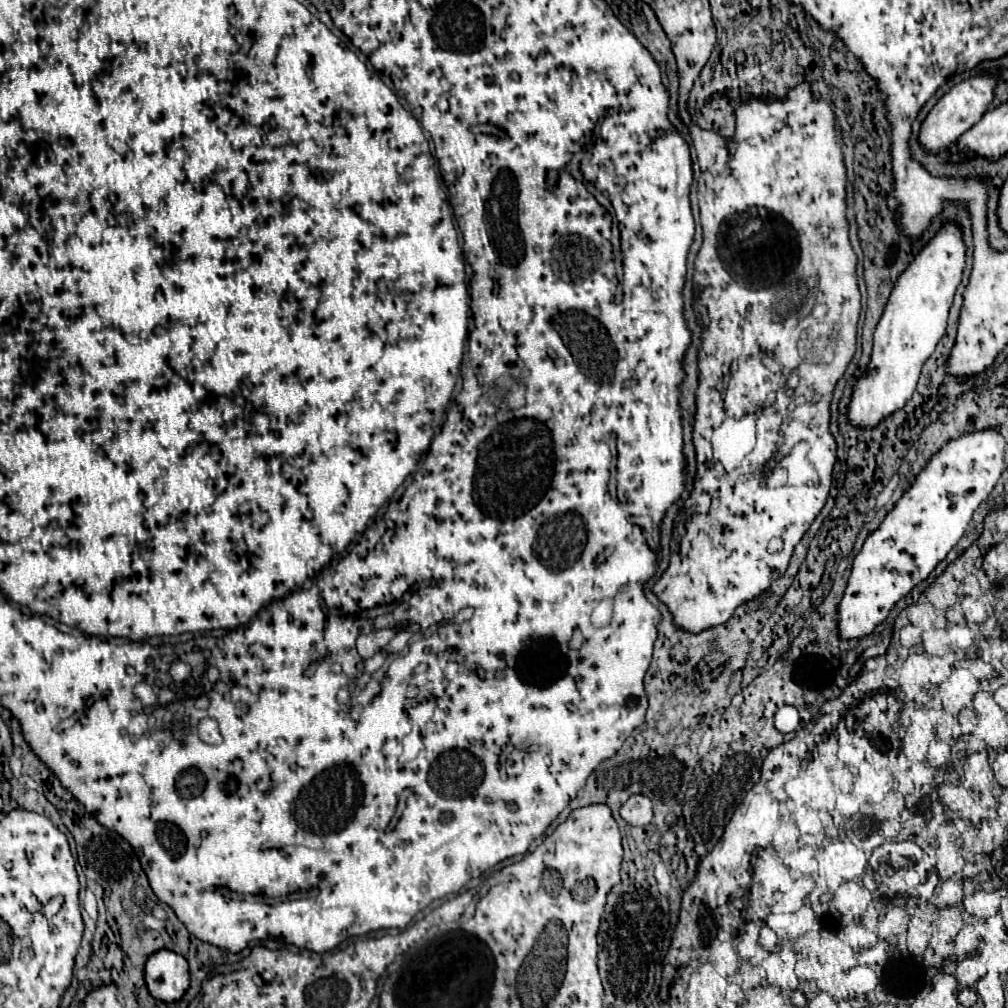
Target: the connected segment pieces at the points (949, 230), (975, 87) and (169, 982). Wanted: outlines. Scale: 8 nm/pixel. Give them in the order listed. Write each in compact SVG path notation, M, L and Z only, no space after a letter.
M954 223L942 227L936 237L914 257L908 271L900 275L886 303L884 315L874 331L874 349L866 373L854 383L848 405L848 421L854 427L874 429L886 417L900 411L910 401L920 369L932 355L936 343L946 333L946 319L952 297L962 281L966 263L966 247L962 233Z
M976 75L970 77L958 85L954 85L934 107L932 111L926 115L926 119L920 125L920 135L918 141L920 145L932 153L938 155L942 151L946 151L964 131L968 131L970 127L974 127L982 115L986 113L988 103L992 101L992 87L996 87L996 79L988 77L988 75Z
M168 949L152 953L146 961L144 973L150 995L166 1003L182 999L190 985L188 961L182 955Z

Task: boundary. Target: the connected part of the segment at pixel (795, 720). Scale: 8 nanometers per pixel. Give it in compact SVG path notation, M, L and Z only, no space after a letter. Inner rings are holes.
M784 705L782 709L776 711L776 717L774 717L774 725L780 733L790 733L790 731L796 731L798 725L800 725L800 717L798 717L798 711L796 707L792 705Z

